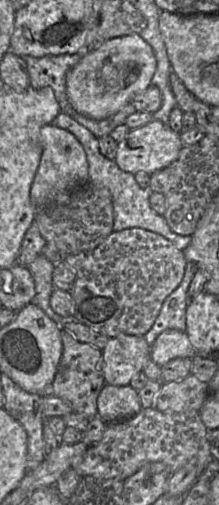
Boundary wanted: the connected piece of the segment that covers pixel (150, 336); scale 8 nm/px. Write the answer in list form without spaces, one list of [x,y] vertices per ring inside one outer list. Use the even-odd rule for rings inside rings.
[[[187,262],[182,281],[164,300],[152,327],[143,336],[150,346],[166,329],[186,332],[187,293],[196,269],[197,266],[194,263]]]

